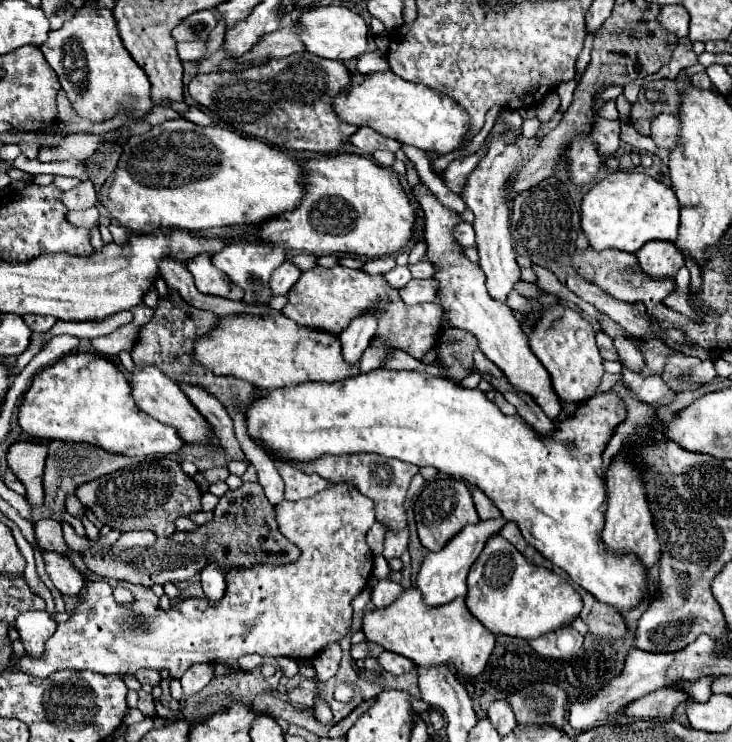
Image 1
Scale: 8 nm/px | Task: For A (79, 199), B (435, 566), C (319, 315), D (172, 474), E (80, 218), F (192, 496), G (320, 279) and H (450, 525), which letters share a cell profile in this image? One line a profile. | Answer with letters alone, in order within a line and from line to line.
A
B
C G
D F
E
H

